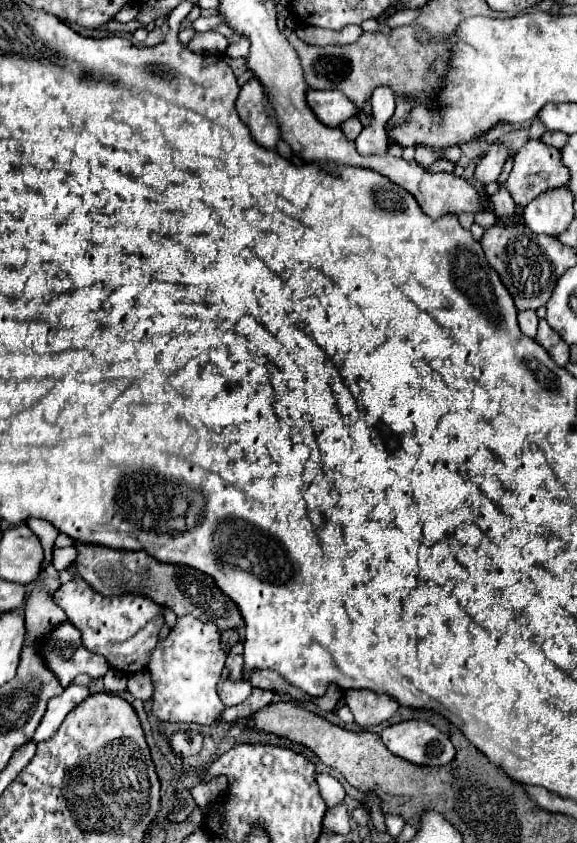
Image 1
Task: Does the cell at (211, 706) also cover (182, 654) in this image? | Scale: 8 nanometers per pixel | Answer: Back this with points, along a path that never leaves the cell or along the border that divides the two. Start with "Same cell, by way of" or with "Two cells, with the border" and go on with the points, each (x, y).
Same cell, by way of (195, 683)

